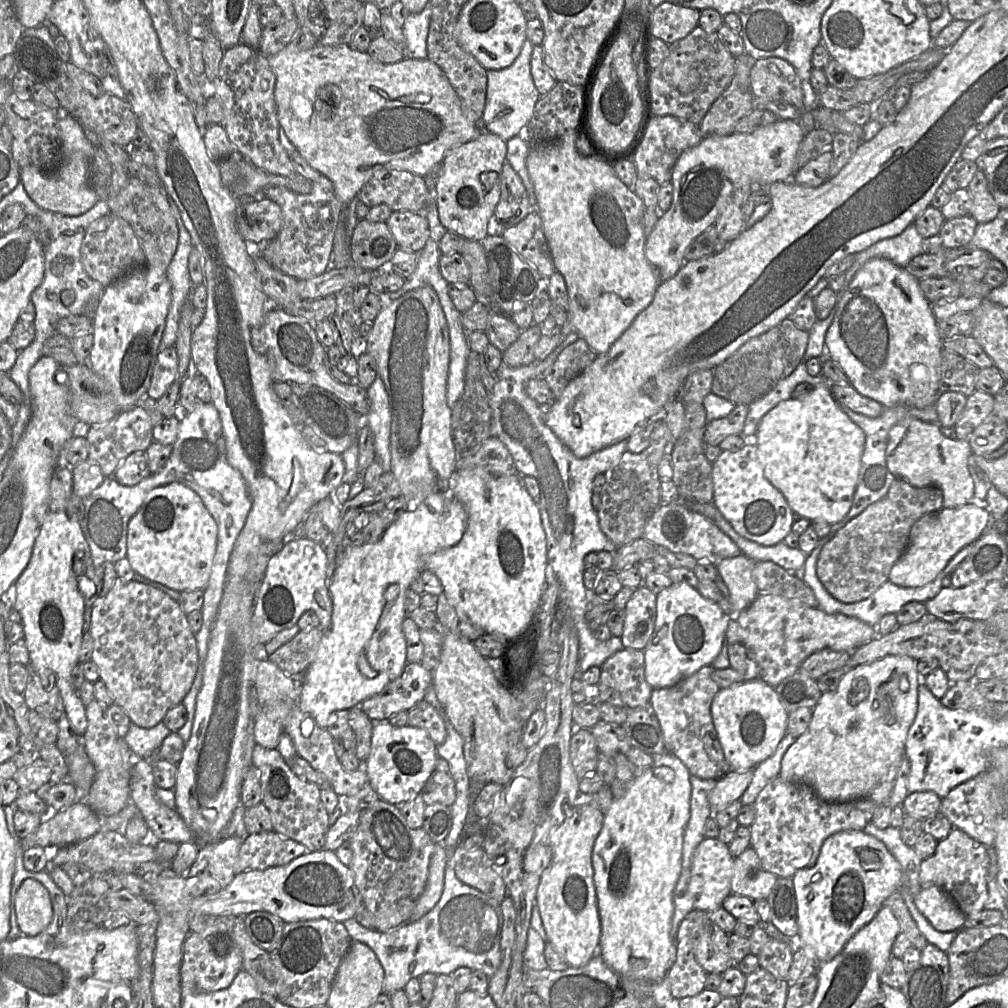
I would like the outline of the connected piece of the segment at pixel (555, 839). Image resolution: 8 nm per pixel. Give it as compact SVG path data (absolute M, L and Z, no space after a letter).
M565 803L563 810L566 817L550 836L551 861L541 874L536 894L536 905L539 907L541 920L549 942L569 967L579 968L585 966L594 956L599 955L601 921L594 885L592 850L601 831L604 814L589 803L572 806Z

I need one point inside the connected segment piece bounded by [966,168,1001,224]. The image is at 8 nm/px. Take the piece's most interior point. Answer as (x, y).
(984, 209)

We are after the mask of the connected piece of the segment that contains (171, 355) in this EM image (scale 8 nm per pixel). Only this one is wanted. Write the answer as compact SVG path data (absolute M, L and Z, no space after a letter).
M174 345L158 353L146 396L155 400L161 398L169 386L177 379L177 375L178 355Z

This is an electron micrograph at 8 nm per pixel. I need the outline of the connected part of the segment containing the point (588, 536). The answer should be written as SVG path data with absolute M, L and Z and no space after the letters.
M572 331L558 345L553 352L543 360L520 366L509 367L503 364L497 369L498 381L489 394L489 403L492 409L491 436L499 439L510 452L517 470L536 479L539 487L539 501L537 507L541 515L542 525L546 534L547 567L545 570L545 587L538 608L538 619L541 629L552 632L553 622L563 614L563 623L574 627L579 638L579 656L574 679L579 679L592 666L601 665L613 654L624 649L620 637L611 637L601 641L594 637L587 626L585 613L589 609L590 601L595 596L593 591L587 590L583 583L584 557L590 552L609 551L615 553L617 546L604 534L599 525L597 510L592 506L592 483L596 475L605 473L611 468L627 450L628 440L622 440L613 445L600 449L583 458L576 457L573 452L556 436L544 419L544 408L530 398L525 385L530 379L544 379L545 372L554 364L558 355L568 345L574 343L579 335Z

